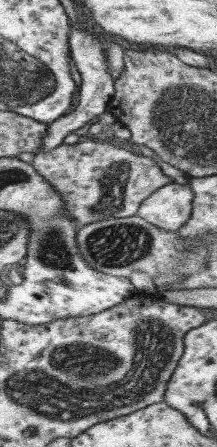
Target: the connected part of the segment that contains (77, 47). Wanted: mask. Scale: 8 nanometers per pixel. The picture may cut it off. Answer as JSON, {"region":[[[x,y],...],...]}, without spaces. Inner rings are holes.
{"region":[[[72,24],[68,44],[70,44],[71,60],[76,65],[82,82],[80,89],[77,91],[78,104],[71,112],[64,116],[60,115],[54,122],[46,124],[46,136],[42,136],[42,144],[40,144],[41,153],[56,148],[57,145],[63,142],[66,134],[82,131],[82,128],[87,126],[89,120],[107,111],[107,104],[114,92],[112,78],[110,78],[110,72],[108,72],[108,66],[106,66],[107,58],[102,52],[102,46],[100,46],[100,40],[98,40],[96,32],[92,32],[84,24]]]}

